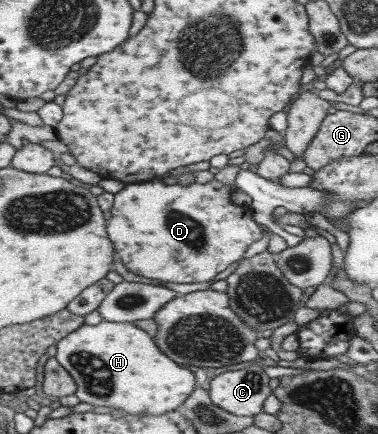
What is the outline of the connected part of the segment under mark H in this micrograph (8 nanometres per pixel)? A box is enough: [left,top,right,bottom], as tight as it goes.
[54,320,194,415]

